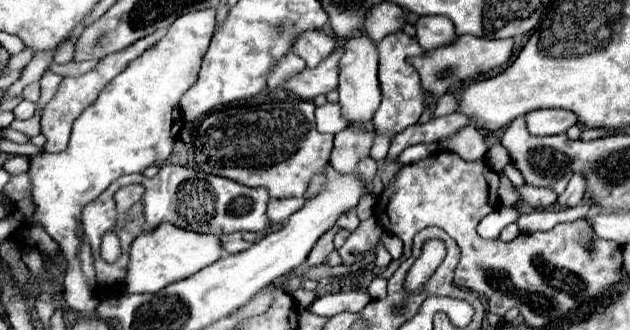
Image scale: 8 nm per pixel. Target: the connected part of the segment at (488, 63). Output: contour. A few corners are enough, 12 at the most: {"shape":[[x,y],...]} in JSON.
{"shape":[[461,35],[411,57],[425,95],[439,97],[509,61],[513,39]]}

